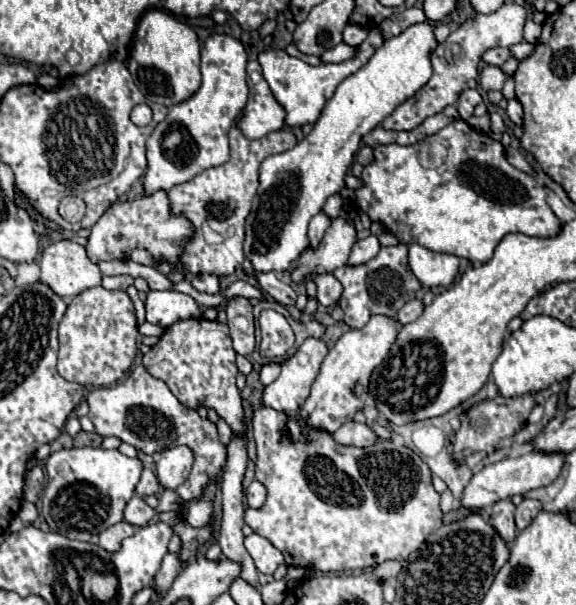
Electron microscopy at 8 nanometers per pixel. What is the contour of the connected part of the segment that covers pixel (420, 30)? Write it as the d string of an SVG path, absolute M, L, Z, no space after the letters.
M427 22L413 24L403 34L391 40L385 40L385 44L371 56L371 60L361 70L357 70L337 86L335 94L327 100L327 106L323 108L319 120L315 122L313 130L305 136L305 140L297 142L287 152L273 154L263 160L259 168L259 192L253 198L253 208L245 224L245 248L243 248L245 256L253 262L257 272L269 272L269 270L283 272L309 246L309 238L307 238L309 220L323 208L325 200L331 194L337 194L345 188L345 174L353 162L353 156L359 148L361 138L373 128L377 128L399 104L411 98L431 78L429 58L435 46L437 46L437 40Z

